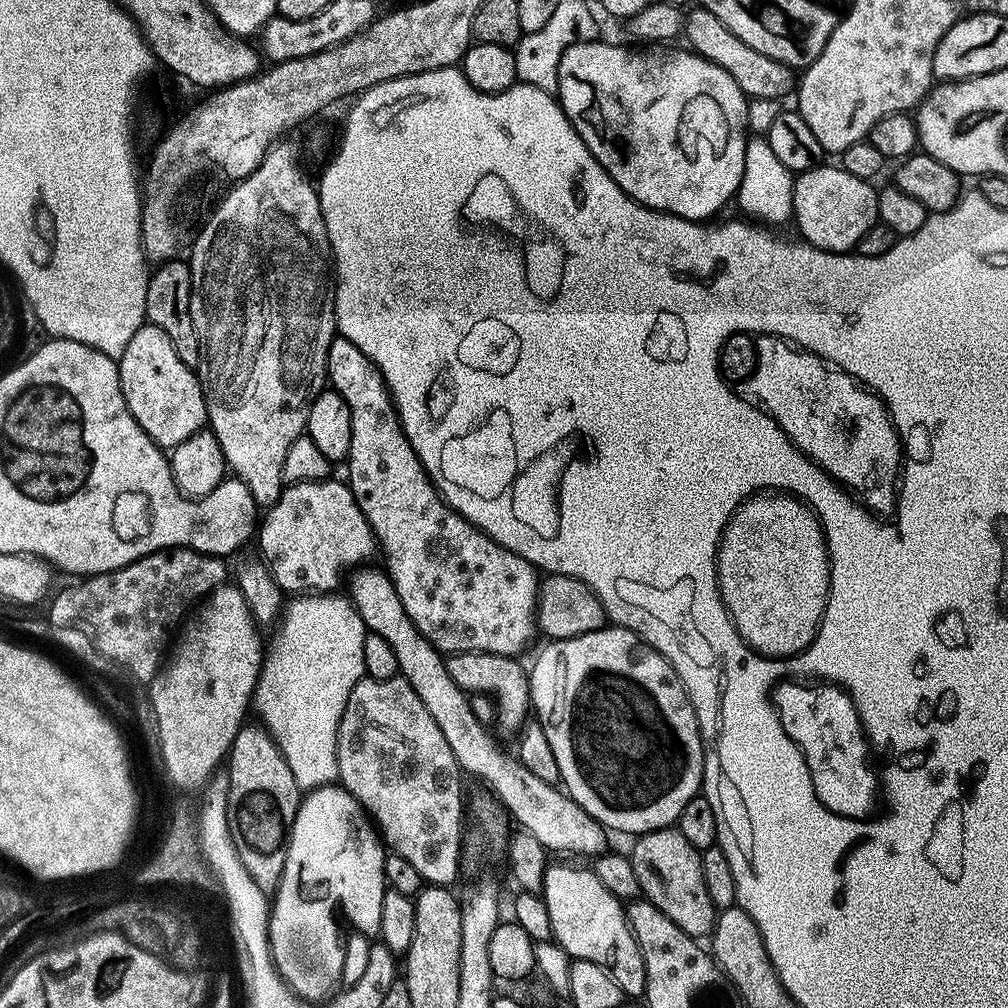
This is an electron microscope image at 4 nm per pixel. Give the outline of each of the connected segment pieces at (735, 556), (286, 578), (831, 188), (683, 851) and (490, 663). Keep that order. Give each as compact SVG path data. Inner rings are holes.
M762 484L758 488L756 494L746 494L748 506L722 538L710 576L718 583L724 611L742 614L744 622L734 630L740 644L750 642L762 652L788 652L794 662L801 662L808 634L816 630L820 614L832 600L832 545L808 514L814 506L812 498L790 486Z
M343 479L311 480L287 485L280 497L263 513L258 524L260 552L265 564L285 594L332 594L341 587L342 577L353 570L367 565L372 555L377 555L378 545L372 528L366 522L352 489Z
M821 166L811 168L808 172L799 173L795 177L793 186L793 212L792 220L800 227L799 235L815 248L824 252L847 253L855 249L857 242L878 222L878 192L871 183L862 178L854 178L854 174L846 174L846 170L839 166L827 168Z
M669 826L635 837L636 845L630 851L634 874L638 874L638 886L643 899L649 900L655 908L662 910L678 930L693 938L711 937L716 927L718 909L710 902L706 890L706 878L702 876L700 851L686 838L682 838L679 828Z
M457 652L447 657L450 678L466 693L491 696L495 701L495 723L504 732L519 733L527 725L532 708L532 695L528 685L528 672L514 656L489 652Z

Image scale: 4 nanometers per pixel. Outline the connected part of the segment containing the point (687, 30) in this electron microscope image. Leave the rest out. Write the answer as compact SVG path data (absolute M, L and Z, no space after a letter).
M699 6L690 8L687 9L684 17L682 33L683 39L688 39L687 47L696 55L714 62L714 66L722 66L722 70L726 70L726 74L730 74L730 78L734 78L734 82L738 82L738 86L744 91L745 96L753 101L776 100L779 96L786 95L788 91L788 95L793 91L793 69L774 58L766 58L766 54L758 54L758 50L754 50L754 46L746 46L746 42L742 42L742 38L738 38L729 28L722 26L722 22L718 22L718 18L714 18L714 14L710 14L710 10Z

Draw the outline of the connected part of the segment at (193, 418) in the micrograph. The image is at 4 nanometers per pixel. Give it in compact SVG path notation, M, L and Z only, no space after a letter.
M145 323L144 326L140 327L134 337L130 338L130 343L123 351L120 361L117 361L117 368L124 401L134 418L134 422L138 422L138 426L142 426L145 434L161 448L174 449L182 442L186 442L186 438L190 438L207 425L208 411L200 389L200 381L197 380L195 371L185 366L178 358L170 338L158 327L150 323Z

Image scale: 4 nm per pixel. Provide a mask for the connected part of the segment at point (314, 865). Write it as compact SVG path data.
M326 784L323 788L311 789L301 799L292 833L288 836L286 866L282 870L280 884L271 897L268 913L268 945L272 947L272 961L284 983L300 999L322 1004L339 991L346 964L346 930L343 924L360 932L379 933L382 898L386 891L385 855L385 845L373 821L343 786Z

